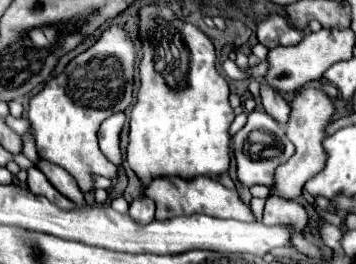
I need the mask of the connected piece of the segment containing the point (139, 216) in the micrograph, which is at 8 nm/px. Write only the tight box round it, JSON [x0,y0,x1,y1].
[130,196,154,226]

